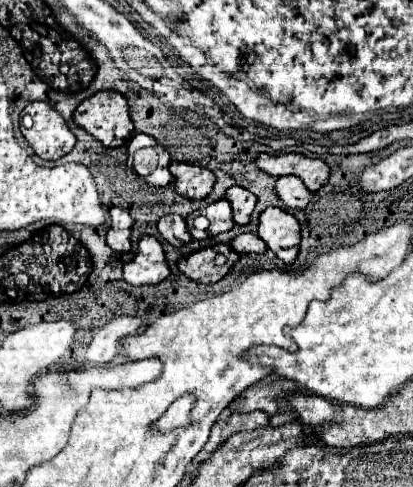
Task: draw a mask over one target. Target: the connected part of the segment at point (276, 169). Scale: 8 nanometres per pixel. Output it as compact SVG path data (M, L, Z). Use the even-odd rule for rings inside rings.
M260 155L256 161L262 171L268 171L268 175L282 177L282 175L296 175L304 181L304 185L310 191L318 191L322 185L328 183L330 167L322 159L308 159L304 155Z

